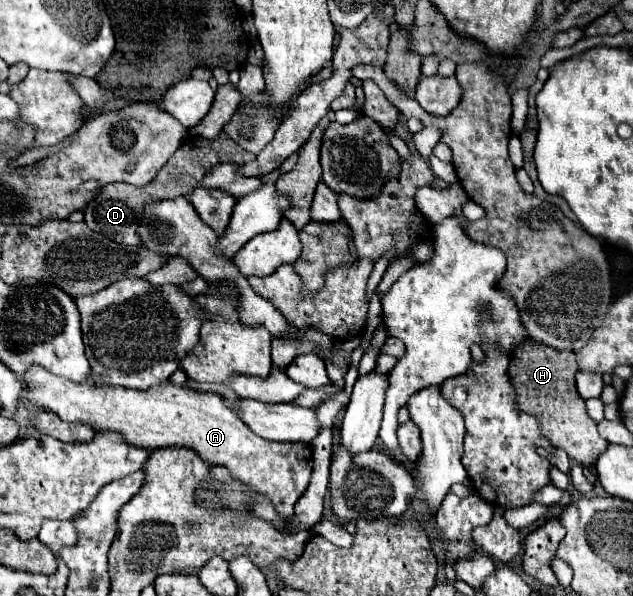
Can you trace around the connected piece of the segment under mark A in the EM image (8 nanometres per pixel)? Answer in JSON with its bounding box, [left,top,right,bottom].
[26,370,312,522]

